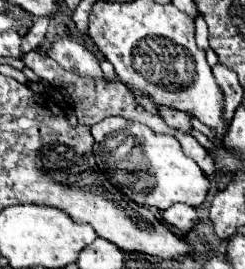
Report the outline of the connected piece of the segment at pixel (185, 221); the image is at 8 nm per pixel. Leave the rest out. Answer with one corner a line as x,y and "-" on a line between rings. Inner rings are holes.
171,205
163,211
163,219
181,231
189,231
199,221
197,211
189,205

